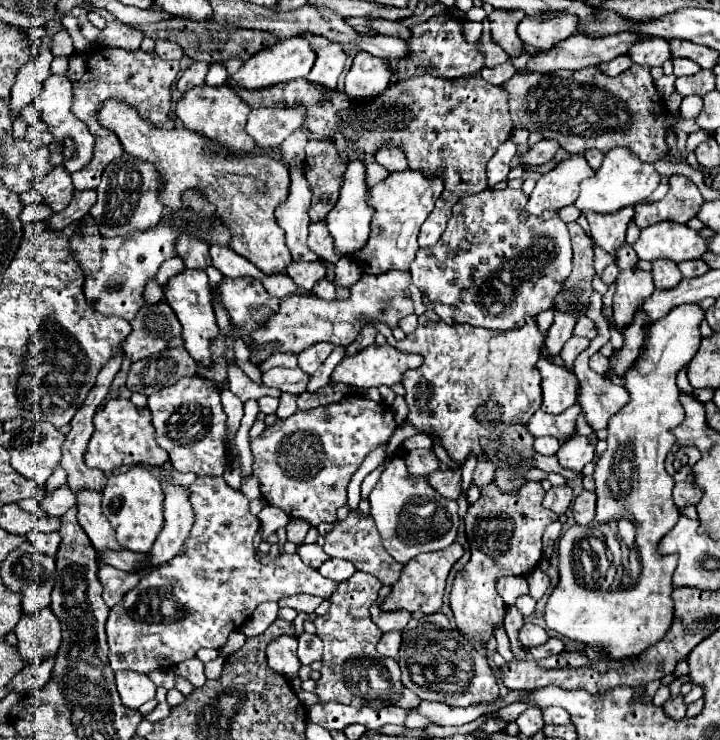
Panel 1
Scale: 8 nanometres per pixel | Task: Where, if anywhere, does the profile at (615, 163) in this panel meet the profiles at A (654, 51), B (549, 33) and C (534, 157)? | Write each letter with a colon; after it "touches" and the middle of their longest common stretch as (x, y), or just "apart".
A: apart
B: apart
C: apart

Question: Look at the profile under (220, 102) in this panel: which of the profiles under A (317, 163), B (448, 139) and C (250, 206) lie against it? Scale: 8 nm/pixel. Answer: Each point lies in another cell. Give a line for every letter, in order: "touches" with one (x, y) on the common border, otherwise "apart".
A: apart
B: touches (241, 98)
C: touches (195, 131)

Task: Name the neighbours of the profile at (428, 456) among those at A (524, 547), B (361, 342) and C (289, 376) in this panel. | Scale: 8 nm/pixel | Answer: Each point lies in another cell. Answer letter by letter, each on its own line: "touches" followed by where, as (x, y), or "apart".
A: apart
B: apart
C: apart

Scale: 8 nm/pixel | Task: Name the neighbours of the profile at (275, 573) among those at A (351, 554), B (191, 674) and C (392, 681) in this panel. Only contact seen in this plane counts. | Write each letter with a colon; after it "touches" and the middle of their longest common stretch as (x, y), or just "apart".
A: apart
B: touches (183, 660)
C: touches (334, 591)

